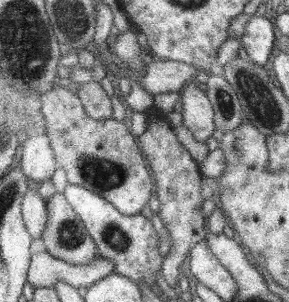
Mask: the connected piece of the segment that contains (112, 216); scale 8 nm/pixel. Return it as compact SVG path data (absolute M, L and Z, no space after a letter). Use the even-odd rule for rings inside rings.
M68 183L63 193L84 229L96 244L100 257L115 264L115 274L122 275L136 284L142 282L149 286L156 284L156 273L161 273L163 258L156 246L159 243L159 235L154 230L149 217L143 212L136 216L124 216L103 196L77 184Z

